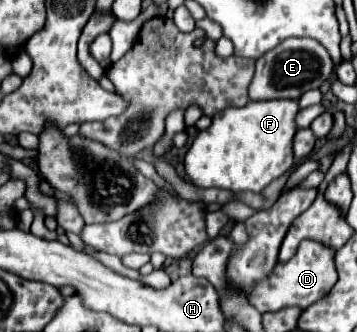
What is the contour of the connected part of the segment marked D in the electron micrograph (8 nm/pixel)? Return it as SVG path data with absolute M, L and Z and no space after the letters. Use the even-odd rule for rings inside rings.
M303 241L303 245L299 245L297 253L293 255L293 259L289 259L285 265L277 263L273 273L255 285L255 291L249 299L251 305L259 313L279 311L285 307L307 309L309 305L319 301L321 297L325 297L331 291L331 287L335 285L337 271L335 271L333 257L335 257L335 251L327 249L325 245L319 245L315 241Z

